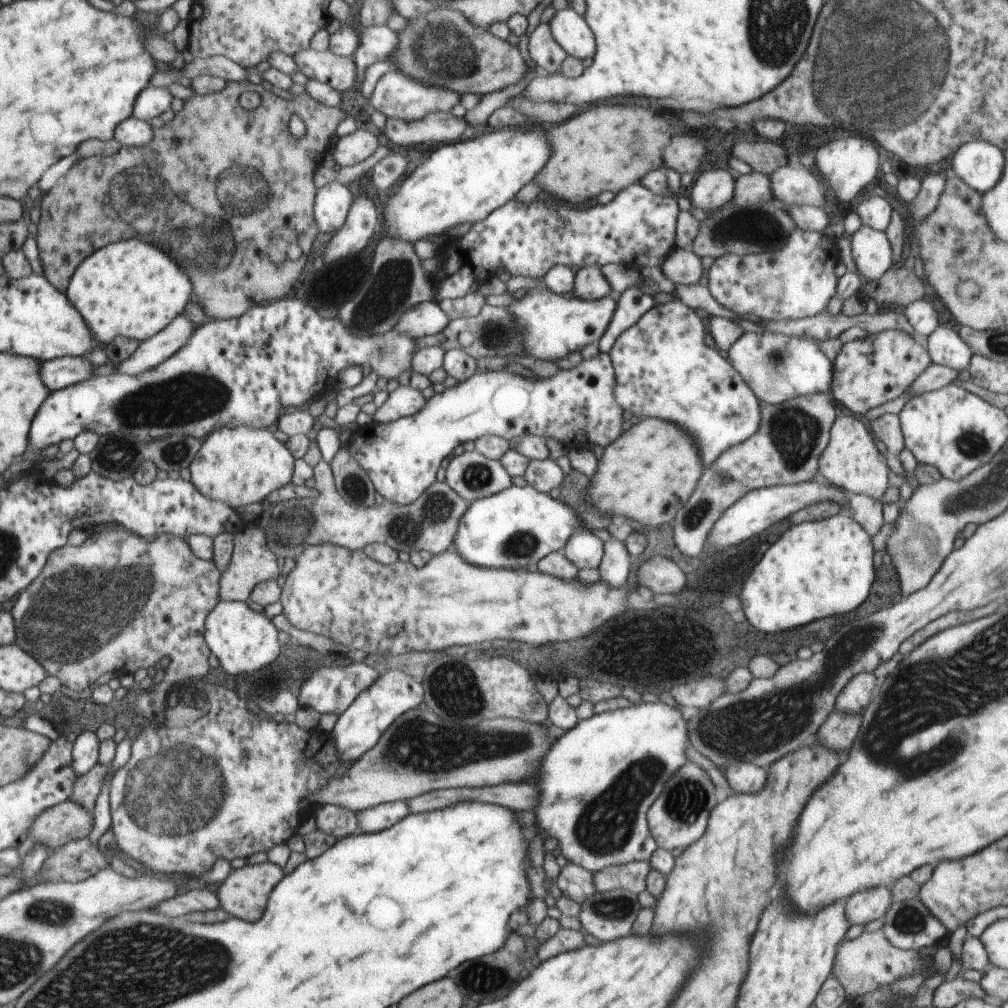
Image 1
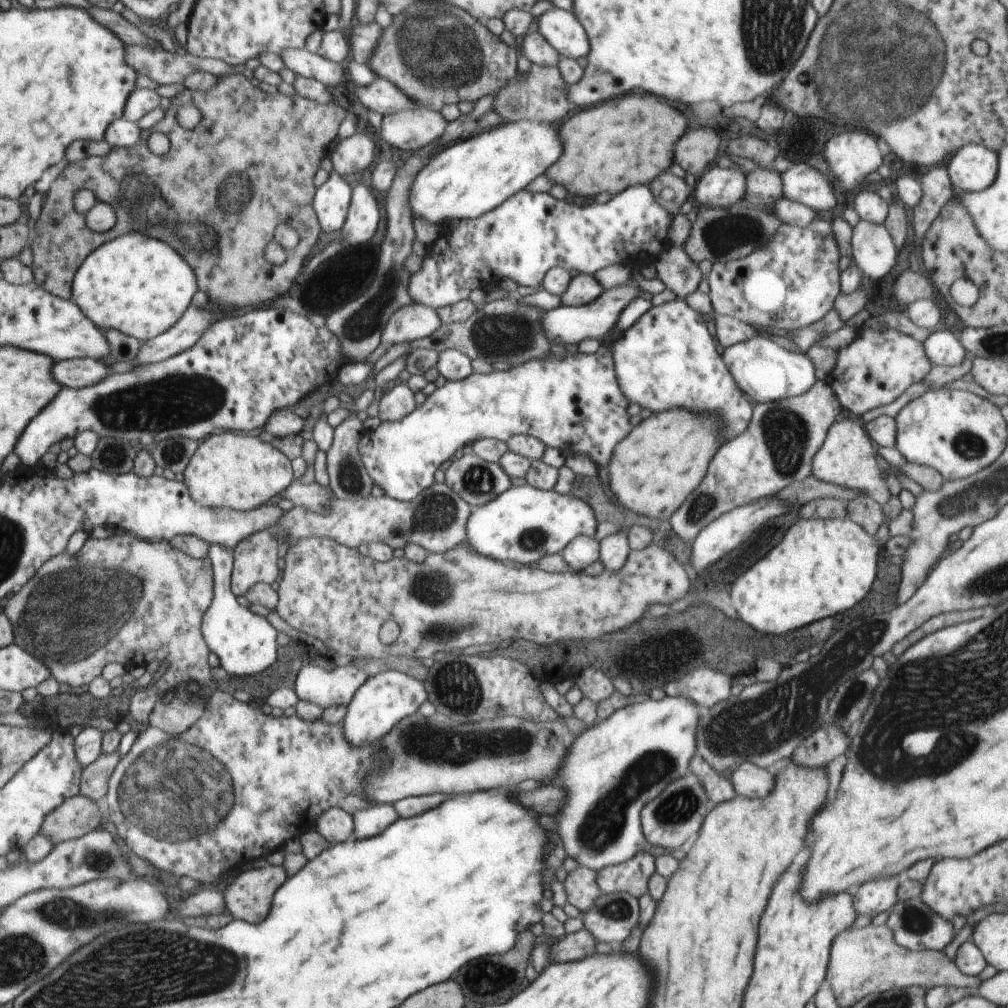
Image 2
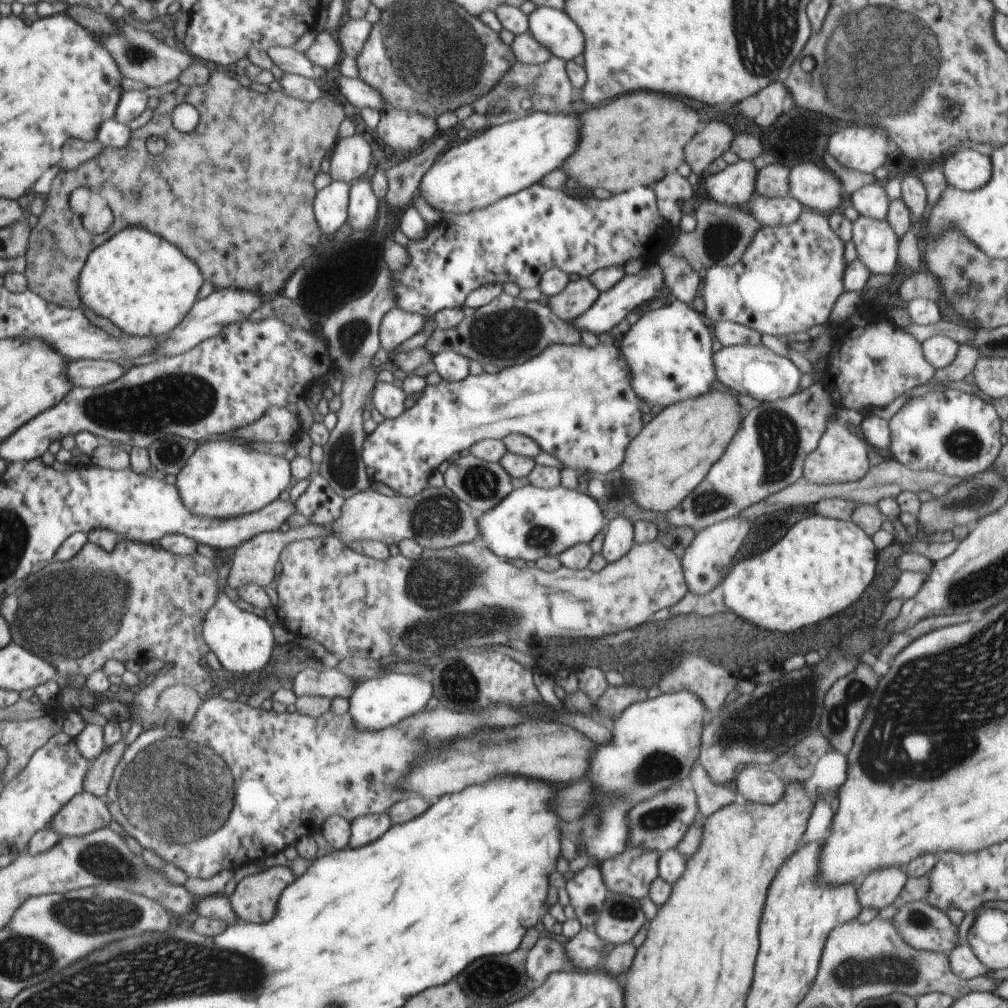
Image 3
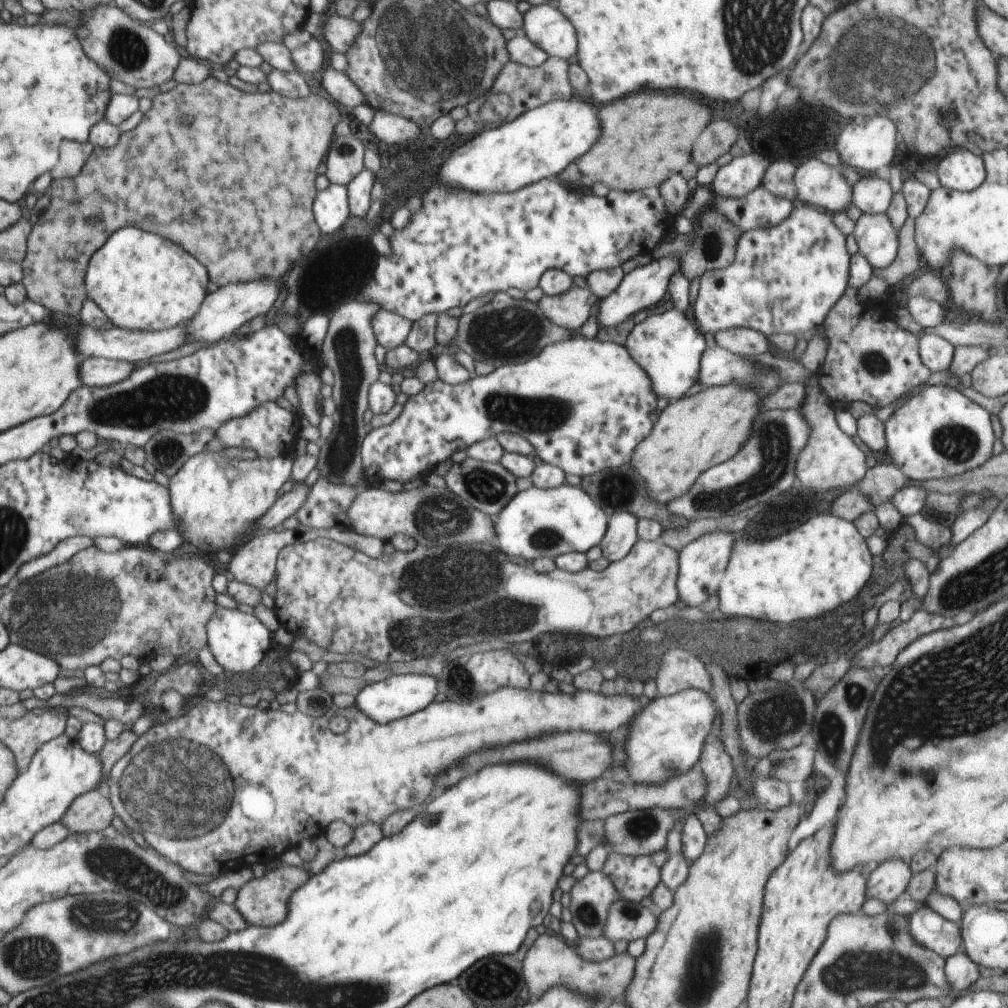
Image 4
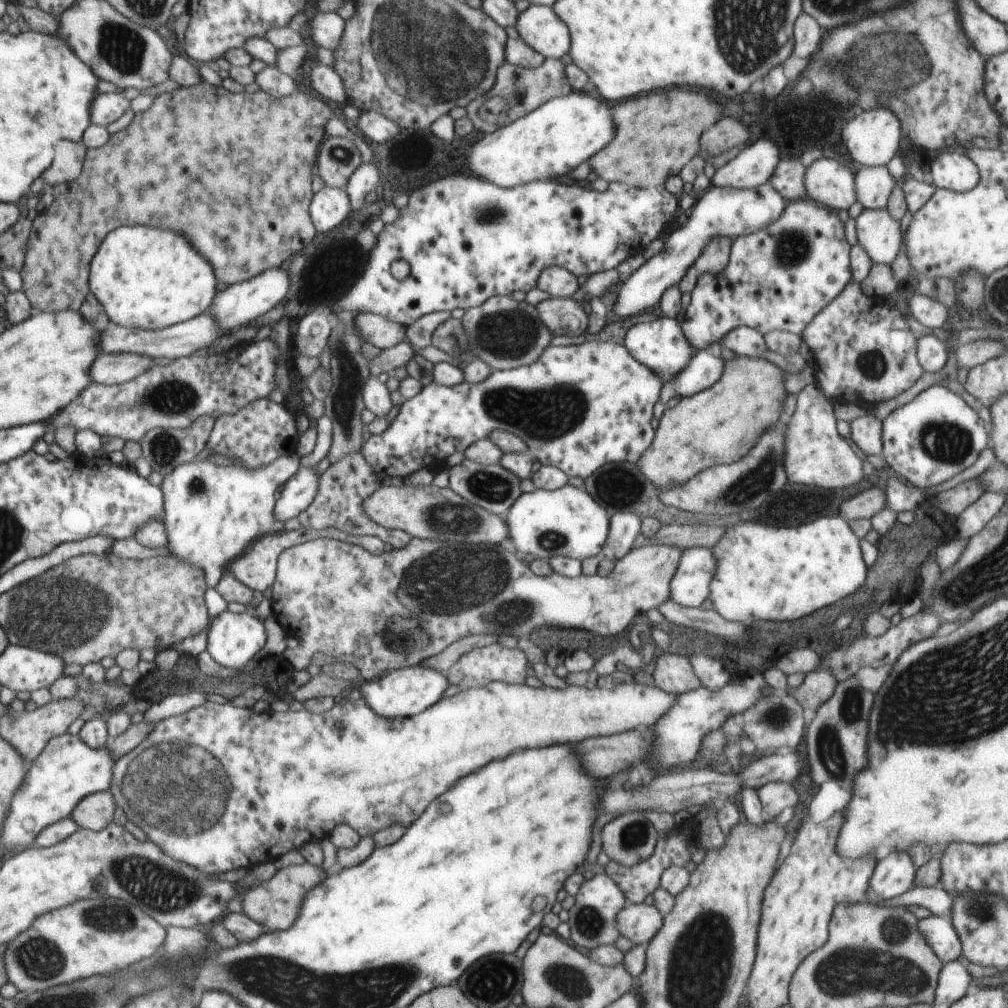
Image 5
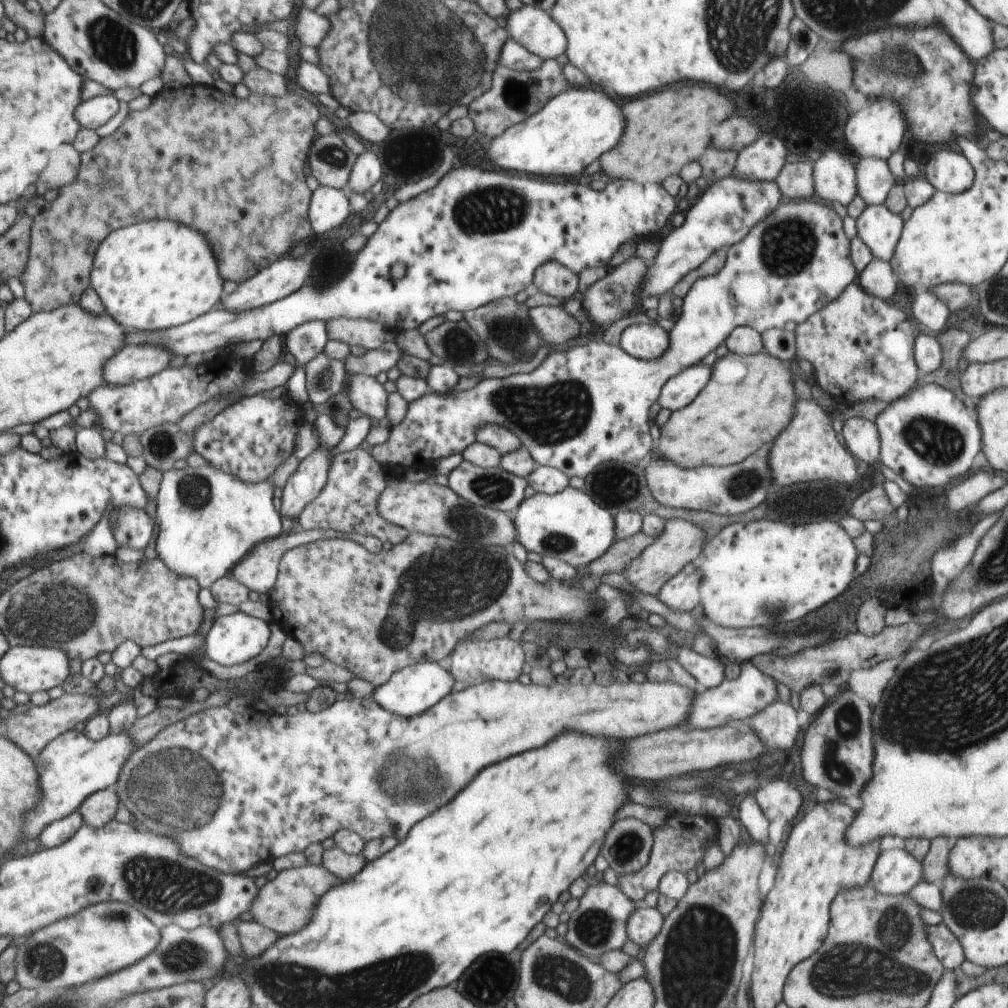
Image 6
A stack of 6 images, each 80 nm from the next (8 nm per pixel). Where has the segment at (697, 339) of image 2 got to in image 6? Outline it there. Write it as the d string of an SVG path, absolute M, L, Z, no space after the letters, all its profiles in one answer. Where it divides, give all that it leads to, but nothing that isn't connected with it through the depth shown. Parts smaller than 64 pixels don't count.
M633 324L626 327L619 347L630 356L647 361L661 357L670 345L670 334L660 325Z

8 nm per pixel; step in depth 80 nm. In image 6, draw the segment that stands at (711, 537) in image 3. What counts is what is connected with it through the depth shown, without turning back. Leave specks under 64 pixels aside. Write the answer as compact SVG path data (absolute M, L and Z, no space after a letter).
M695 562L686 565L676 576L668 579L657 592L659 598L674 612L688 613L699 603L699 573Z

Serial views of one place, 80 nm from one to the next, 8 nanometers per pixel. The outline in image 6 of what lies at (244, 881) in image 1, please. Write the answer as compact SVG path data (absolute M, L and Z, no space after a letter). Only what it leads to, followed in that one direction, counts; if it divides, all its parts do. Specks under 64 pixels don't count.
M307 864L300 868L287 869L268 881L251 904L251 914L257 923L276 931L279 935L291 935L302 930L313 917L313 907L319 898L343 880L324 868L324 865Z

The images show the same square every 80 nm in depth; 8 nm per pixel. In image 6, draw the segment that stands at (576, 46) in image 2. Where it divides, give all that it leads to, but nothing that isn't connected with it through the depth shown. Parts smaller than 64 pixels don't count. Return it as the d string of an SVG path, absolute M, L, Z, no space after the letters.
M522 5L510 11L505 29L510 39L544 61L558 58L567 47L566 35L552 20L549 11L533 6Z

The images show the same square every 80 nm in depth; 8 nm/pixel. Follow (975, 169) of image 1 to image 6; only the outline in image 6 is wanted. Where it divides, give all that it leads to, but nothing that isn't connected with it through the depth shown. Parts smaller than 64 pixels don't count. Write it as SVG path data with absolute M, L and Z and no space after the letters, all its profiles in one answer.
M947 147L934 153L924 168L926 180L936 191L958 193L968 190L975 179L975 170L963 153Z

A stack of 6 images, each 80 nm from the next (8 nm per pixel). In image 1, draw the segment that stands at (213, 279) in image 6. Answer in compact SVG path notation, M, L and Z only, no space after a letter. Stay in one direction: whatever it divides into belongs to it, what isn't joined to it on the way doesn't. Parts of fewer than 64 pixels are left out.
M130 238L108 244L82 260L65 295L105 348L120 336L141 343L161 332L191 300L192 282L160 247Z

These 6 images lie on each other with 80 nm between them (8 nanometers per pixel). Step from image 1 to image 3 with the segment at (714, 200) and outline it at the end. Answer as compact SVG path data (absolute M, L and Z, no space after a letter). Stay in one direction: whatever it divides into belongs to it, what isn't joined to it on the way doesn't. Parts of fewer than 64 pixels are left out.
M739 159L738 162L729 164L724 170L714 175L704 176L700 185L706 189L707 198L714 199L720 204L742 206L754 195L758 170L753 161Z

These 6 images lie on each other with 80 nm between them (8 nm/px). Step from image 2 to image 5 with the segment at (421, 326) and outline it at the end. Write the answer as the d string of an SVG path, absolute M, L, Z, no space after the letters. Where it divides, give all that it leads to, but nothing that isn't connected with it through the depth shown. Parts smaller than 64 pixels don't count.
M356 313L353 326L366 344L372 344L380 350L392 348L406 340L406 327L390 319L372 313Z

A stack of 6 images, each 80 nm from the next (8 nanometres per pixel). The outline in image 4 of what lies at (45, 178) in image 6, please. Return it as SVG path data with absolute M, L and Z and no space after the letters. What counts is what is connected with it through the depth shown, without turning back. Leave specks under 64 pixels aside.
M64 142L64 147L60 147L58 164L50 171L53 181L68 177L74 178L81 171L93 150L94 146L90 142Z

